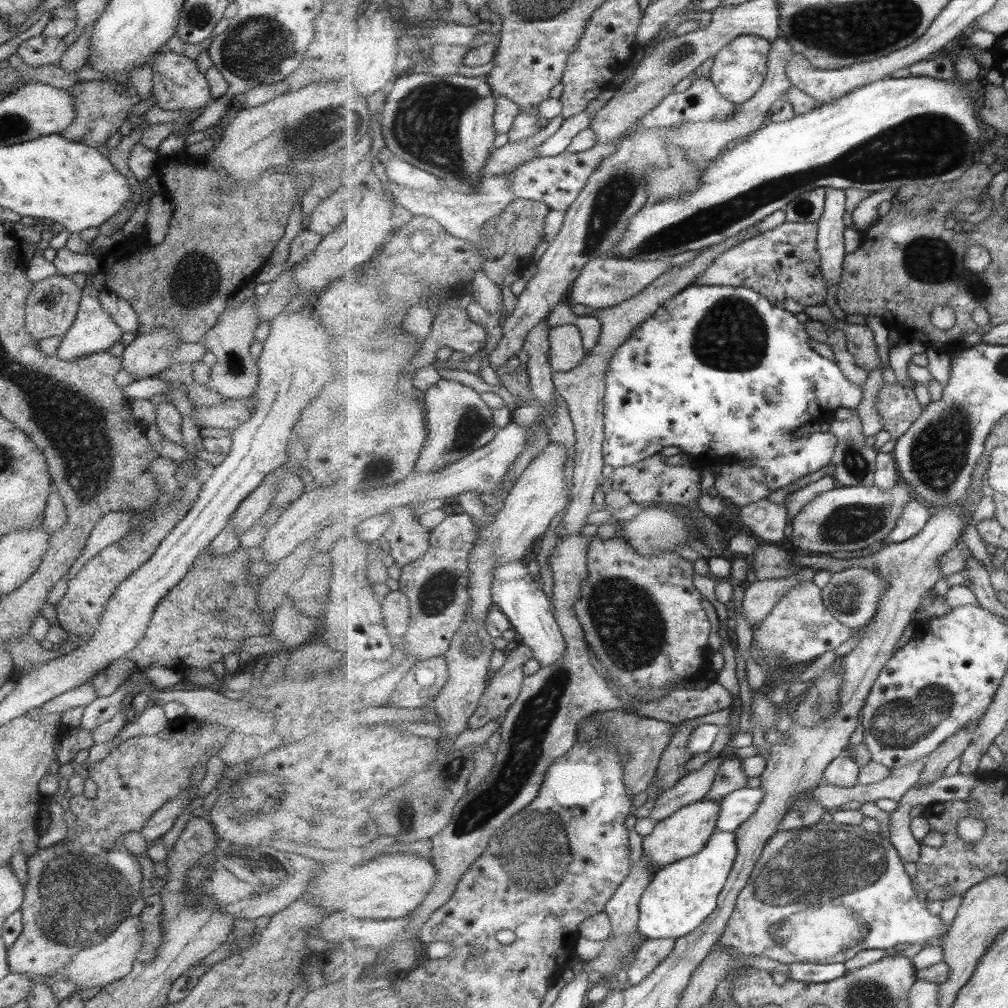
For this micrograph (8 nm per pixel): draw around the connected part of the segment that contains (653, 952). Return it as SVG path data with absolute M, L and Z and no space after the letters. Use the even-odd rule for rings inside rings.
M647 938L638 948L636 959L628 970L628 985L642 984L674 953L676 946L677 939Z

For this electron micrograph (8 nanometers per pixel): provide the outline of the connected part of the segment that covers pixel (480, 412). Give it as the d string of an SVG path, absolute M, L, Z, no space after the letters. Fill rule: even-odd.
M442 379L437 387L425 393L428 410L429 438L417 465L417 472L436 473L458 463L476 450L488 446L499 429L496 428L494 410L482 400L480 392L451 379Z

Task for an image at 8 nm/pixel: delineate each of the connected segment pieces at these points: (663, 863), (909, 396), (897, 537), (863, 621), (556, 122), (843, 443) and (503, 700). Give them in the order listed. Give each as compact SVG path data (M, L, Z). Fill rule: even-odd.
M707 798L695 804L682 808L674 816L656 823L654 832L645 836L644 856L649 859L656 870L671 866L675 862L696 857L706 849L712 836L717 832L721 816L721 800L714 801Z
M902 383L886 384L879 389L879 413L883 417L884 429L892 434L892 438L902 438L914 426L925 412L925 407L920 404L916 392L912 388L903 386Z
M914 499L912 503L906 505L906 511L900 517L898 528L886 538L884 545L906 542L918 536L926 528L934 514L935 512L923 499Z
M862 566L848 568L833 574L830 583L823 589L824 600L835 618L858 631L877 618L880 601L888 589L888 583L890 582L886 580L886 576L878 574L876 570L868 570Z
M560 114L550 120L549 124L544 127L544 130L538 135L535 135L530 141L526 143L509 142L503 147L494 149L492 155L490 155L490 163L488 163L486 169L484 169L485 175L506 176L528 161L536 159L536 157L538 157L538 147L544 144L548 138L557 134L566 119L563 114Z
M852 409L855 414L852 418L842 422L834 420L830 431L839 440L839 445L834 455L832 465L836 467L835 480L842 487L845 486L874 486L877 485L878 457L880 452L876 447L866 444L866 434L864 434L864 424L862 418L858 416L858 410Z
M524 644L511 652L505 665L491 677L480 707L470 719L469 728L482 728L492 720L502 719L508 714L521 699L527 677L526 663L534 658L534 650Z

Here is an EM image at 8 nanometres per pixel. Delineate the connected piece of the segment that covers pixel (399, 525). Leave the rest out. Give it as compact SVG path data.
M392 507L388 514L394 516L394 523L386 531L384 541L388 544L392 556L395 556L398 566L405 567L412 564L430 551L432 548L432 530L422 525L420 521L416 522L416 516L412 512L409 512L405 507Z

